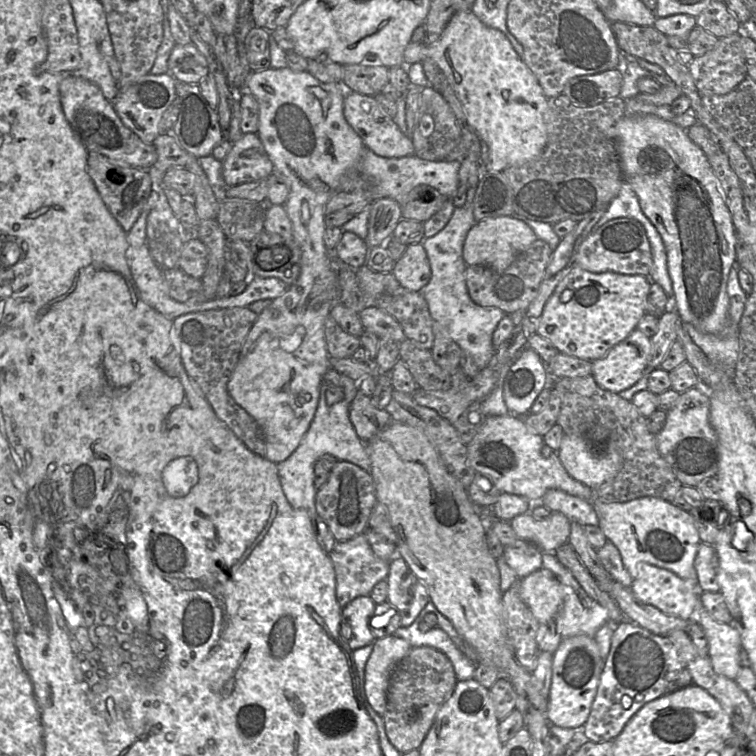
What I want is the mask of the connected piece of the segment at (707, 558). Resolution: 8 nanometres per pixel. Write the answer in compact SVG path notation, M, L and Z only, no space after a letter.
M701 541L694 559L694 568L702 591L720 591L717 581L718 567L719 559L715 546Z

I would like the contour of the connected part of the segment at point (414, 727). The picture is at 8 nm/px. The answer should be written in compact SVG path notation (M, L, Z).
M429 646L412 647L393 669L387 691L384 728L390 743L402 754L419 749L436 713L452 694L458 680L448 657Z

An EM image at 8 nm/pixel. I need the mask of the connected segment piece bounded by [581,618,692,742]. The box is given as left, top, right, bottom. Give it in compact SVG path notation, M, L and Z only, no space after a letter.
M623 619L615 625L589 716L582 727L586 740L613 741L646 703L692 683L691 674L667 635L657 635Z

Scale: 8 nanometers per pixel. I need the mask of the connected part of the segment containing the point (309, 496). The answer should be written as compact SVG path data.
M340 375L344 399L329 405L326 401L326 391L329 386L336 386L328 380L323 380L320 387L319 402L313 420L302 438L297 449L284 461L277 464L282 490L289 504L296 509L306 510L316 527L318 515L315 507L317 489L314 485L314 465L324 454L331 454L338 460L349 461L370 472L371 460L366 445L358 437L349 418L350 404L359 392L358 381L346 375Z

